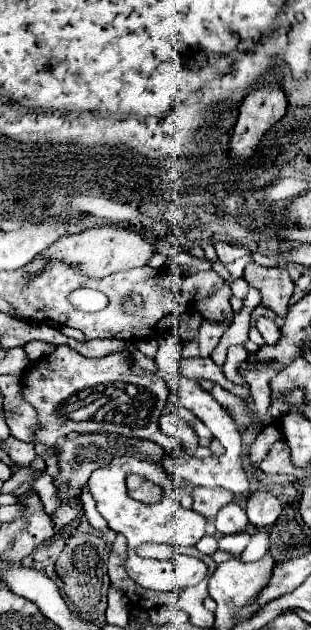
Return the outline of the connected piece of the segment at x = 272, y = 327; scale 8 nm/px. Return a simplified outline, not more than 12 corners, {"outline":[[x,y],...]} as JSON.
{"outline":[[258,318],[264,344],[274,346],[280,340],[280,328],[274,320]]}

